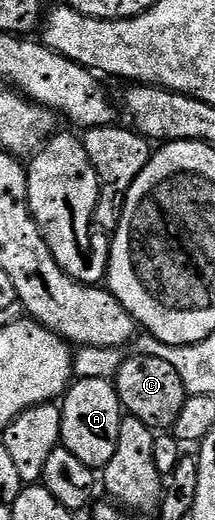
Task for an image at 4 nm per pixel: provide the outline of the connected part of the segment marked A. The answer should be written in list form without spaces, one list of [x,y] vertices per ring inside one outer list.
[[[99,378],[78,379],[66,391],[61,410],[61,444],[79,458],[79,462],[94,470],[104,469],[115,454],[119,442],[119,426],[123,409],[113,380]]]

